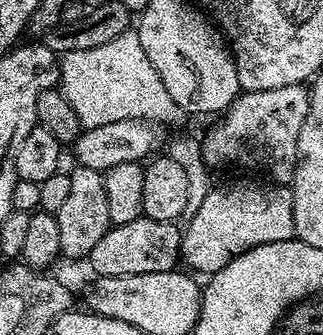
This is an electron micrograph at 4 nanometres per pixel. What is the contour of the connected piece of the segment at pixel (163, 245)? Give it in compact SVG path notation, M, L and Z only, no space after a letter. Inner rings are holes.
M142 214L135 222L114 224L99 238L95 250L87 258L97 276L126 276L171 272L178 267L181 255L182 229L173 222L159 222Z

